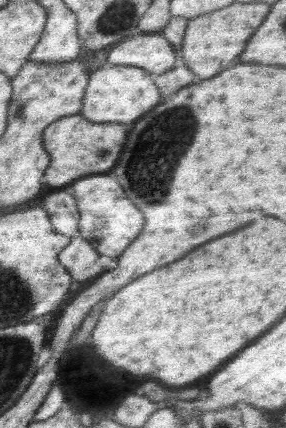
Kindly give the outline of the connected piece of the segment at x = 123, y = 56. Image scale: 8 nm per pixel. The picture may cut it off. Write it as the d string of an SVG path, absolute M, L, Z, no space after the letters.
M160 32L138 33L113 47L107 64L137 66L151 75L161 75L178 64L172 43Z

